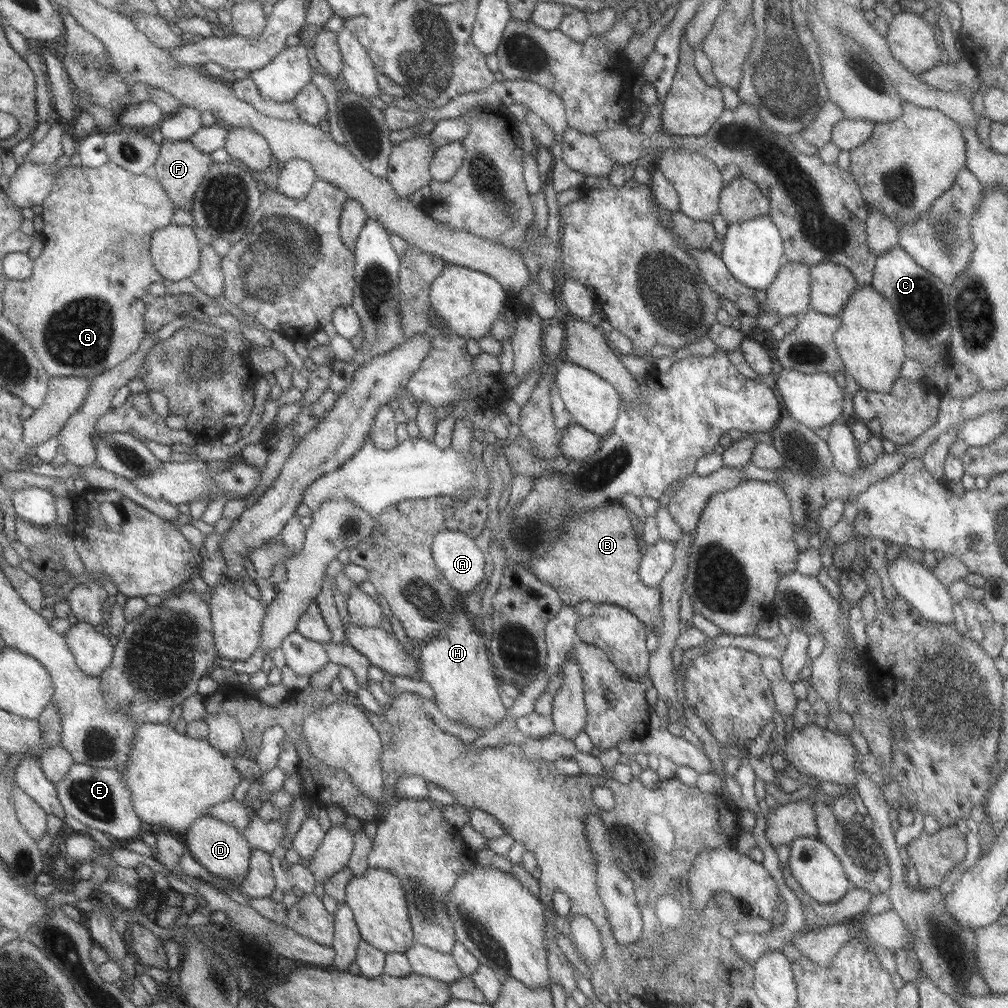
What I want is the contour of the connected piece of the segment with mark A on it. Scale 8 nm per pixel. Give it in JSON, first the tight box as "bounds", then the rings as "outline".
{"bounds":[432,531,486,595],"outline":[[[443,531],[436,536],[432,549],[439,571],[462,595],[473,592],[473,588],[486,580],[484,557],[475,545],[474,536],[461,531]]]}

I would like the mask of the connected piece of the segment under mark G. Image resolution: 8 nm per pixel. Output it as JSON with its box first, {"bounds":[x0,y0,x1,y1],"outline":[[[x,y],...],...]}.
{"bounds":[2,161,212,380],"outline":[[[111,161],[101,166],[101,168],[89,168],[82,164],[79,166],[65,166],[65,168],[59,170],[56,184],[53,186],[49,198],[43,202],[41,207],[42,213],[40,216],[44,223],[43,232],[41,232],[43,250],[41,254],[34,259],[34,271],[29,279],[5,279],[5,288],[2,292],[4,302],[4,311],[2,314],[9,322],[13,322],[13,324],[19,328],[19,333],[33,346],[37,359],[43,364],[43,368],[45,368],[45,371],[50,377],[84,377],[93,380],[106,371],[120,367],[122,363],[125,363],[125,360],[128,360],[134,353],[137,353],[137,348],[139,347],[139,344],[141,344],[141,340],[147,336],[145,313],[148,310],[148,305],[145,304],[145,295],[149,294],[149,286],[151,286],[153,282],[161,282],[169,294],[189,294],[201,302],[205,307],[212,302],[210,297],[202,290],[199,290],[191,279],[179,282],[163,280],[163,276],[157,272],[156,265],[153,264],[153,233],[160,228],[169,226],[171,220],[173,220],[175,209],[177,209],[177,206],[173,204],[173,200],[169,198],[165,186],[156,178],[152,179],[147,175],[137,175],[136,173],[129,172],[129,169],[123,168],[121,165]]]}

